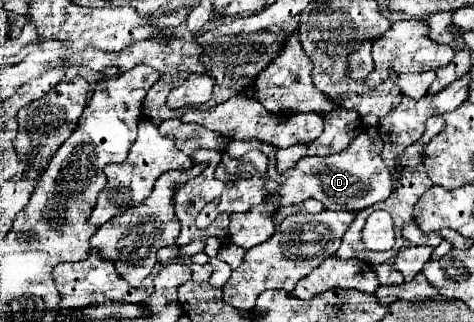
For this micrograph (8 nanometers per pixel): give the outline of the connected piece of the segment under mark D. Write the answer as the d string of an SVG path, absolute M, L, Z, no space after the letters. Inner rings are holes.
M369 126L367 132L363 130L343 152L335 154L335 156L311 156L311 158L303 158L299 160L299 164L295 168L291 168L291 172L287 172L287 176L279 176L275 172L275 148L267 146L267 144L257 144L257 142L245 142L245 140L233 140L227 148L227 152L231 156L243 156L245 152L257 148L261 152L265 152L269 156L269 168L267 168L267 190L269 196L267 200L271 200L277 206L287 206L287 204L295 204L307 198L315 198L321 200L325 204L327 210L353 210L359 212L363 208L373 206L375 202L383 202L385 198L389 198L389 194L395 188L395 180L389 172L389 168L385 166L383 158L381 158L381 148L383 142L379 140L379 132L375 126ZM279 190L279 196L273 196L273 192Z

